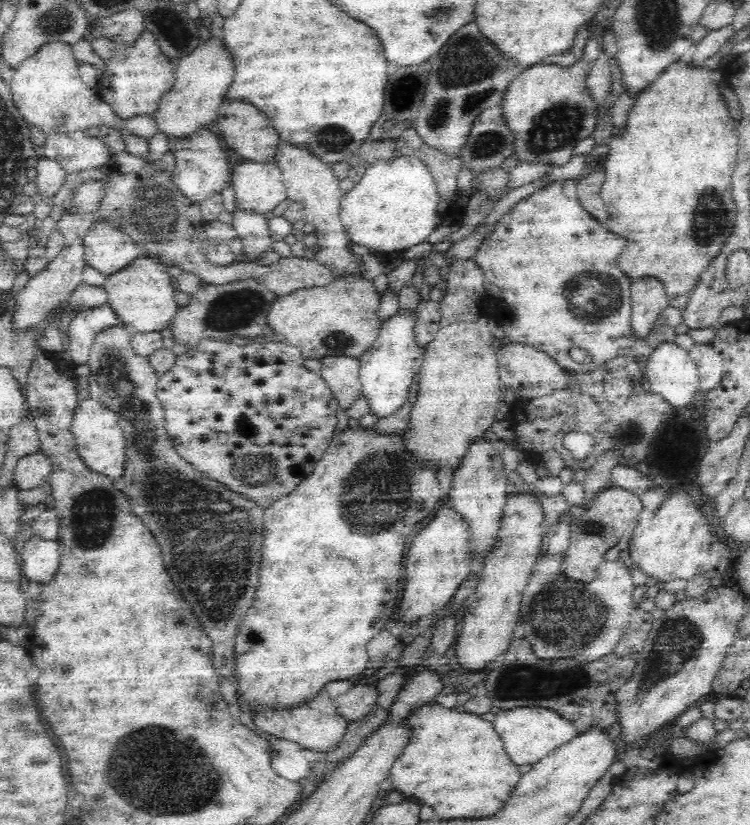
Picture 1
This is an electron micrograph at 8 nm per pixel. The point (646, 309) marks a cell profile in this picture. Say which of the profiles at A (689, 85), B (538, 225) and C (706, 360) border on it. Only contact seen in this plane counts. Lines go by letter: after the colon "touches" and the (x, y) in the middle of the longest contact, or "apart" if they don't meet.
A: touches (657, 281)
B: touches (630, 314)
C: apart

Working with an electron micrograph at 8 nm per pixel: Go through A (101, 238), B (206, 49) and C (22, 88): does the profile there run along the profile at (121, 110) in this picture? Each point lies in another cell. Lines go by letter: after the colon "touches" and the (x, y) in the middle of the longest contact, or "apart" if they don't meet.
A: apart
B: touches (165, 92)
C: touches (112, 111)

